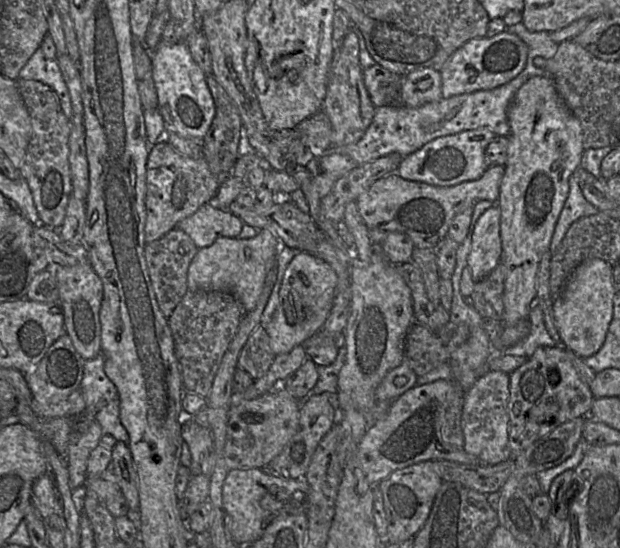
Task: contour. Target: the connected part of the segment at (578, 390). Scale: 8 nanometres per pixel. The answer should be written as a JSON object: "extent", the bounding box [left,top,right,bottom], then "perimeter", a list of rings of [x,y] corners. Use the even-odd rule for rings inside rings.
{"extent":[509,345,593,457],"perimeter":[[[562,345],[541,346],[527,361],[510,373],[509,384],[509,449],[511,457],[518,456],[535,441],[559,425],[577,417],[588,416],[593,395],[589,385],[578,376],[566,348]]]}

